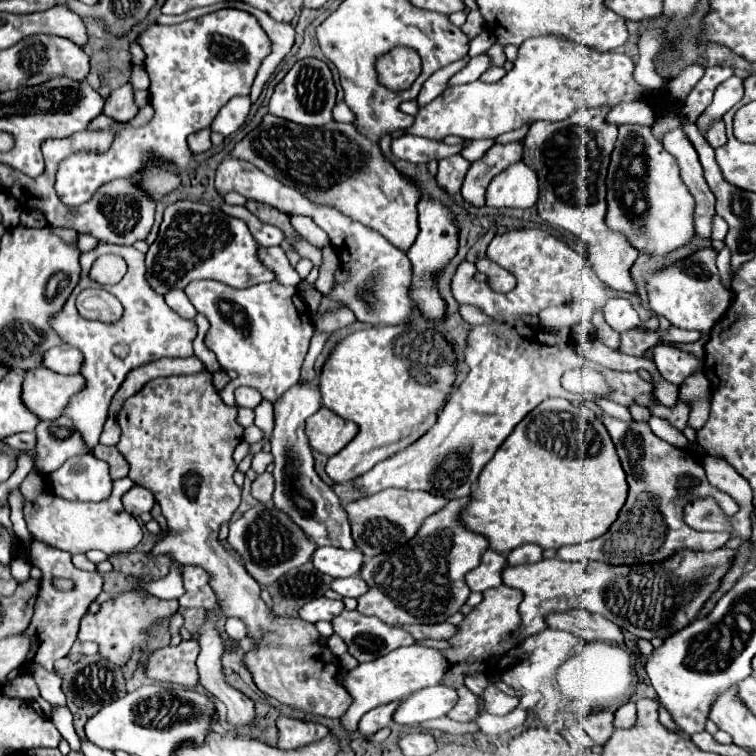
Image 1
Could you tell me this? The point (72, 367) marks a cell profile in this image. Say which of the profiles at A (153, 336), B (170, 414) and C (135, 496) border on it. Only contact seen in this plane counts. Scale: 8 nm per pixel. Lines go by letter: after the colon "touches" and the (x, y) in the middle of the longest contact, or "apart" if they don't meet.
A: touches (76, 349)
B: apart
C: apart

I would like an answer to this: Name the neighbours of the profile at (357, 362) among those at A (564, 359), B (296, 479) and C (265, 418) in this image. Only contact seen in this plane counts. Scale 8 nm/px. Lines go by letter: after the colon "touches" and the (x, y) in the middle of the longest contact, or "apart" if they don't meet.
A: touches (411, 443)
B: touches (319, 392)
C: apart

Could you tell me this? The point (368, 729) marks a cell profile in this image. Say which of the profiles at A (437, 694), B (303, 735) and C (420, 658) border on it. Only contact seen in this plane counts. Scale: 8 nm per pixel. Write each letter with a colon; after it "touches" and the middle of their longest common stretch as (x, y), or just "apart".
A: touches (394, 712)
B: apart
C: touches (372, 709)

